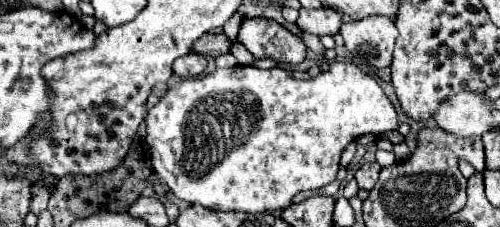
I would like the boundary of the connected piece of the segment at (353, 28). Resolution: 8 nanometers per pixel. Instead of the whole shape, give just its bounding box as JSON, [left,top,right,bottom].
[340,16,398,68]

